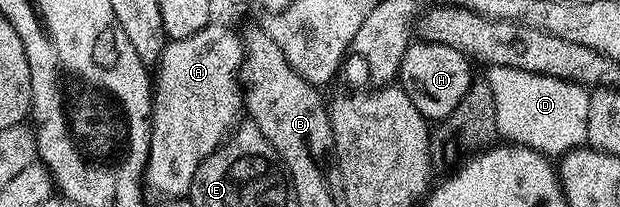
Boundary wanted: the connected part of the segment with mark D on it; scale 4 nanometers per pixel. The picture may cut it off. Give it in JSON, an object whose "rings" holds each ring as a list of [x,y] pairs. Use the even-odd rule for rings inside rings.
{"rings":[[[509,66],[491,67],[486,77],[494,88],[498,135],[505,143],[525,146],[545,156],[563,156],[587,143],[589,91],[585,87]]]}

